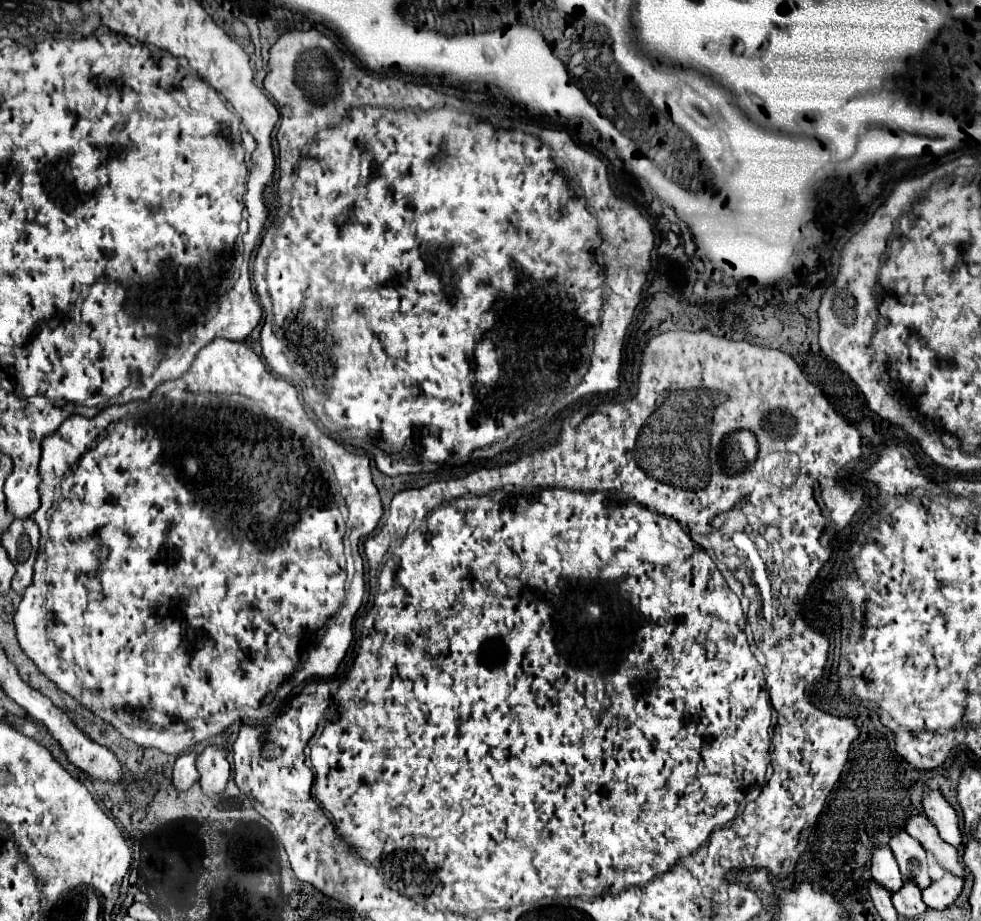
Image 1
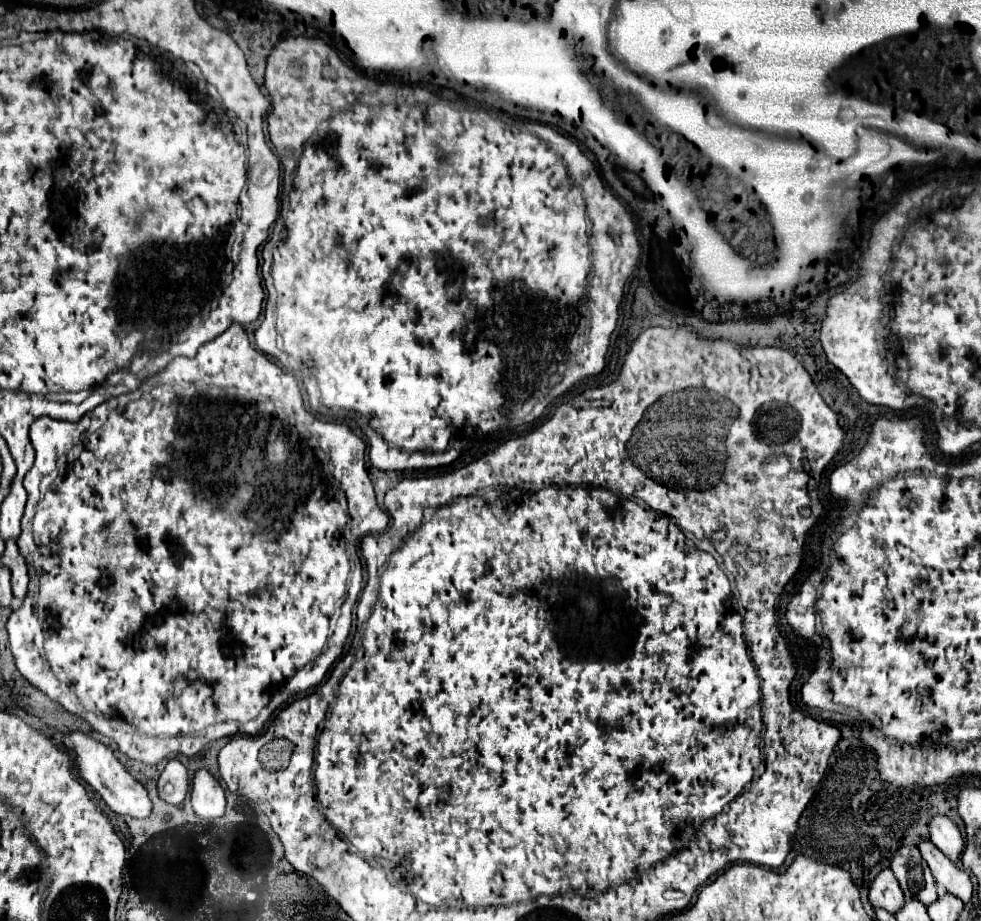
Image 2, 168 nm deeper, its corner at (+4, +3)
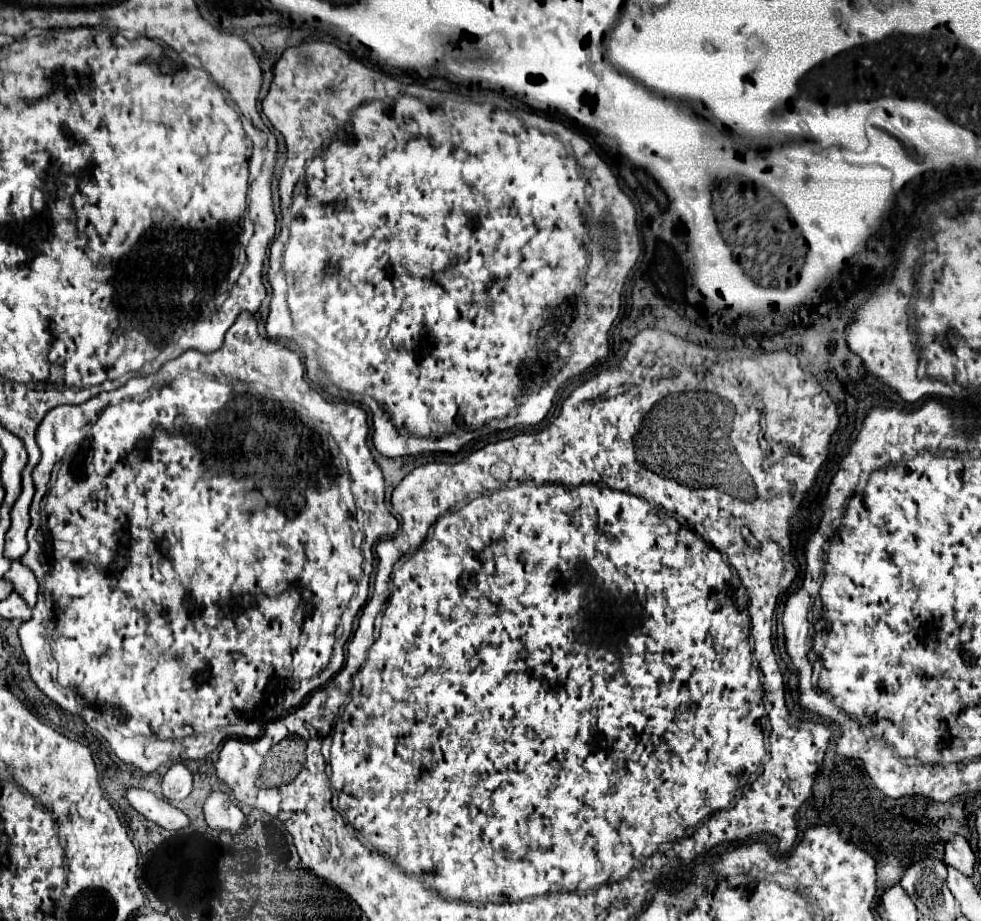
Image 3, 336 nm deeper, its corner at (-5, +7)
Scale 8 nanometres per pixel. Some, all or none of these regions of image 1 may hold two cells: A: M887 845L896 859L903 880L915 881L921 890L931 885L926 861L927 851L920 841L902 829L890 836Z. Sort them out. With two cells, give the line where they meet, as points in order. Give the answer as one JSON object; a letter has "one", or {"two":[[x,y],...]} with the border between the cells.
{"A":"one"}

